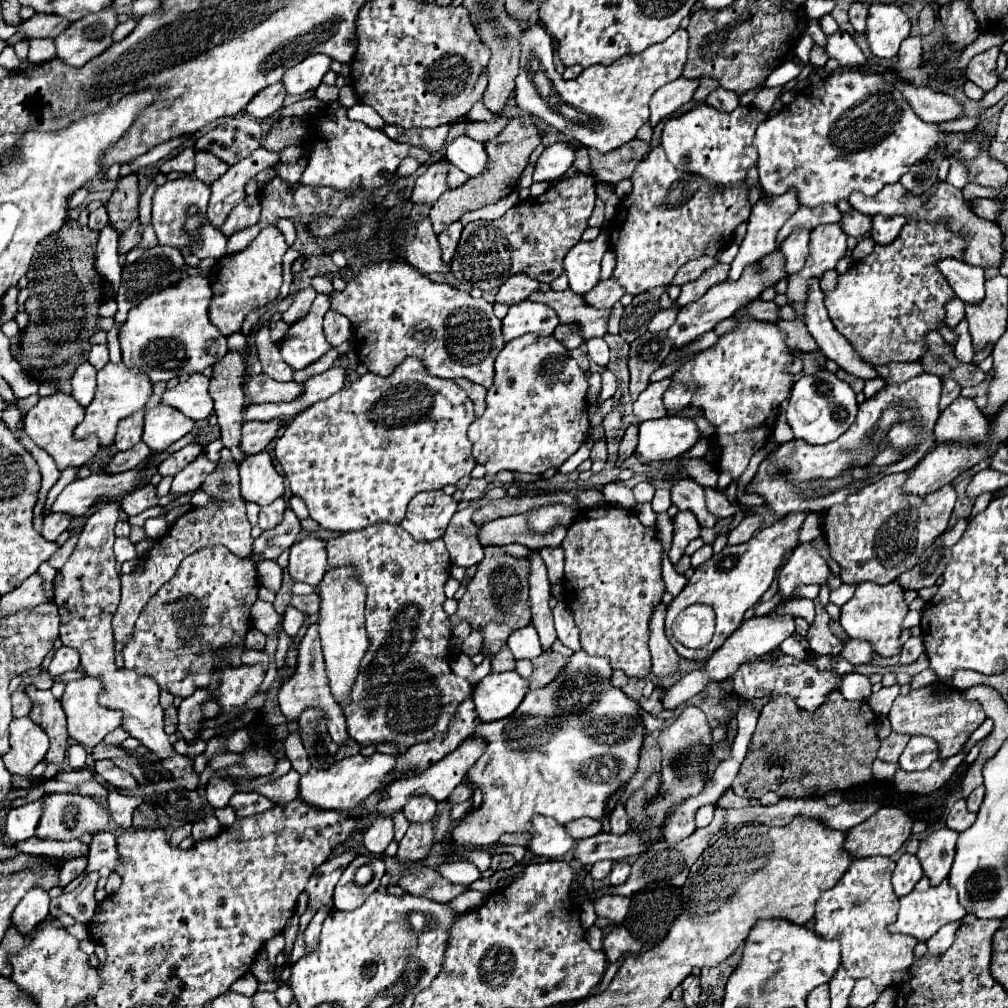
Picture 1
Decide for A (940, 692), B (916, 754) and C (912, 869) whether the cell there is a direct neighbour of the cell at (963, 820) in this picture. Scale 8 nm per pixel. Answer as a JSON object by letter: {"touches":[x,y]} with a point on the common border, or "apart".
{"A":"apart","B":"apart","C":"apart"}

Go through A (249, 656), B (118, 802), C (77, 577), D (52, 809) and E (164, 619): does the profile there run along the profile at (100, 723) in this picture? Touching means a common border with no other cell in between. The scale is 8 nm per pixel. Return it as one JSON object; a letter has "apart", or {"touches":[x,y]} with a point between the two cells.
{"A":"apart","B":"apart","C":{"touches":[104,705]},"D":"apart","E":"apart"}

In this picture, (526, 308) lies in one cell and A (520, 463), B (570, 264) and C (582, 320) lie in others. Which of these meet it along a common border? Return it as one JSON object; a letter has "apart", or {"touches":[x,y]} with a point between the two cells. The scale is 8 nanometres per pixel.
{"A":{"touches":[528,333]},"B":"apart","C":{"touches":[548,306]}}

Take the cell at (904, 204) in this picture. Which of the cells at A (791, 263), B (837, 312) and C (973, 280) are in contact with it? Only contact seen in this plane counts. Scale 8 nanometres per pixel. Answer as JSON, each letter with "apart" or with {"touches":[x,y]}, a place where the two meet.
{"A":"apart","B":{"touches":[947,227]},"C":{"touches":[971,264]}}

